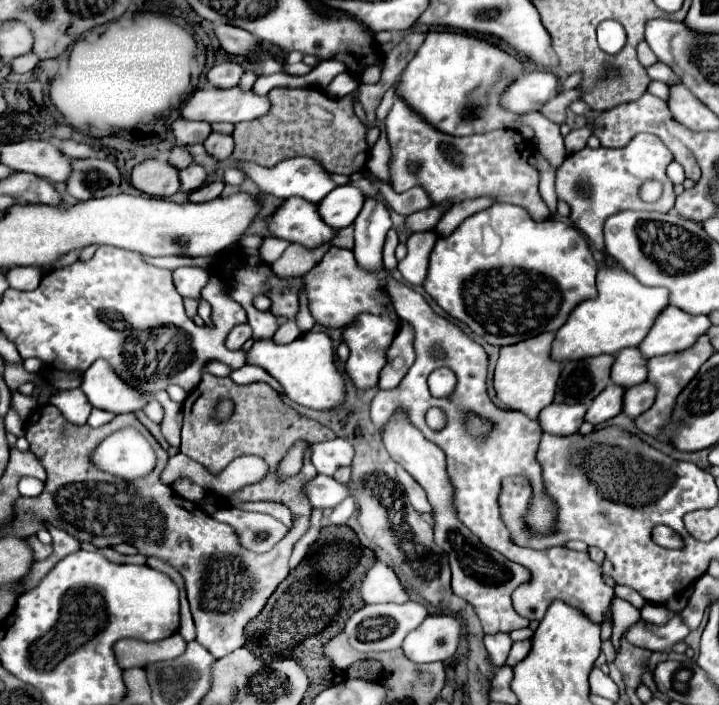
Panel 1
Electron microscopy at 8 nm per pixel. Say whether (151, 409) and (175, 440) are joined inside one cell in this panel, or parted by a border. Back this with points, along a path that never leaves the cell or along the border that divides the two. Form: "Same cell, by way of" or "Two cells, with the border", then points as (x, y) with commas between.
Two cells, with the border (152, 398), (156, 399), (161, 404), (161, 406), (164, 407), (164, 418), (160, 425)

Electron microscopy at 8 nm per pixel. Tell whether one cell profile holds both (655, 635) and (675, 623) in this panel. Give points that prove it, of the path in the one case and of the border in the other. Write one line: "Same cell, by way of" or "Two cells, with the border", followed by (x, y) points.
Same cell, by way of (661, 632)

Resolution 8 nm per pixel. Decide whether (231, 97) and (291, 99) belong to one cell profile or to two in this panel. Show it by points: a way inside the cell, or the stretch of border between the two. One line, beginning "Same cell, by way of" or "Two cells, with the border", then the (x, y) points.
Two cells, with the border (235, 125), (239, 124), (240, 122), (257, 120), (260, 119), (262, 116), (265, 116), (270, 111), (271, 108), (271, 100), (268, 98), (268, 95)

